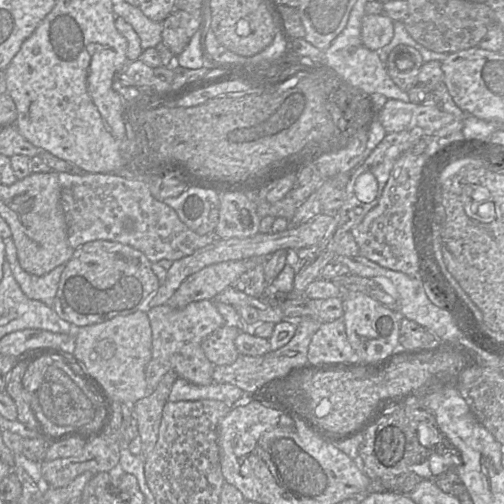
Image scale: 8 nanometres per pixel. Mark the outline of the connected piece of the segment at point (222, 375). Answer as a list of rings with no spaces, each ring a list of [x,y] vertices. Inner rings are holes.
[[[310,316],[291,320],[297,323],[297,330],[293,338],[285,346],[262,356],[240,354],[233,364],[216,366],[213,372],[214,382],[233,384],[245,393],[252,394],[270,379],[283,375],[295,367],[306,364],[308,362],[307,355],[310,342],[322,323]]]

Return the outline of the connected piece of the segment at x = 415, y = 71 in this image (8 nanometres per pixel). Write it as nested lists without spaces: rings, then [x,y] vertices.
[[[399,44],[392,49],[386,61],[386,70],[392,81],[403,91],[417,83],[423,58],[415,48]]]

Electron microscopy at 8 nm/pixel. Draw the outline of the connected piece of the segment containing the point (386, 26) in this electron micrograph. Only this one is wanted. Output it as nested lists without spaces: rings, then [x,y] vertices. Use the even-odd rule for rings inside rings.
[[[365,14],[362,18],[361,40],[369,50],[387,45],[394,34],[394,21],[384,14]]]

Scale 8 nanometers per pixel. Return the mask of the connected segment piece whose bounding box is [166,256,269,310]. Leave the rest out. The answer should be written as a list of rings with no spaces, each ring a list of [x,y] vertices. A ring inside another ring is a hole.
[[[257,256],[257,257],[251,257],[249,259],[245,260],[238,260],[238,261],[227,261],[222,263],[217,263],[210,265],[208,267],[203,268],[199,272],[190,275],[178,288],[178,290],[173,294],[173,296],[167,301],[166,305],[171,307],[175,310],[181,310],[184,309],[188,304],[196,301],[201,300],[213,300],[216,295],[224,291],[226,288],[233,286],[235,282],[240,278],[242,274],[247,272],[250,269],[253,269],[258,264],[264,264],[264,272],[265,272],[265,260],[269,256]]]

